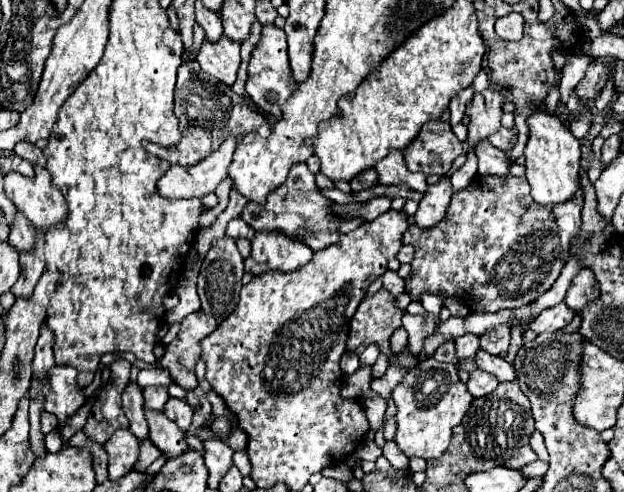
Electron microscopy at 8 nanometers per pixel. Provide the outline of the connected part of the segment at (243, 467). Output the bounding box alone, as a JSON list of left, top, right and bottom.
[233,449,251,475]

